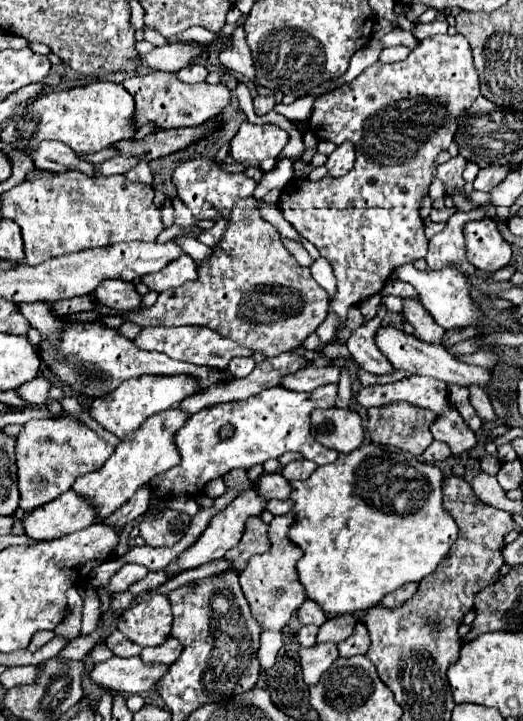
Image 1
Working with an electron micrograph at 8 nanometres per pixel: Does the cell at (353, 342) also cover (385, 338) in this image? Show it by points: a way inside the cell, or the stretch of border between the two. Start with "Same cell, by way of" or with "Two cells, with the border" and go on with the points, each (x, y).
Two cells, with the border (383, 325), (378, 328), (374, 336), (374, 342), (378, 345), (378, 350), (381, 350), (386, 355), (386, 358), (388, 358), (390, 364), (395, 369)

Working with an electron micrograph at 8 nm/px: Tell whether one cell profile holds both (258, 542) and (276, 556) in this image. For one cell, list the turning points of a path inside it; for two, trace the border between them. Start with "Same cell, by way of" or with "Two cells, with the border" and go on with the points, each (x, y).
Two cells, with the border (239, 573), (246, 567), (247, 561), (252, 556), (260, 555), (270, 550), (271, 544), (270, 539), (267, 535), (269, 525)

